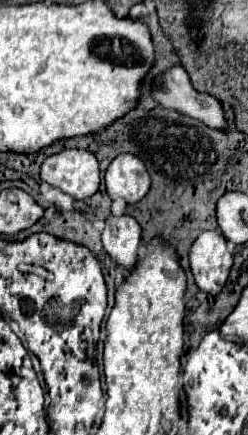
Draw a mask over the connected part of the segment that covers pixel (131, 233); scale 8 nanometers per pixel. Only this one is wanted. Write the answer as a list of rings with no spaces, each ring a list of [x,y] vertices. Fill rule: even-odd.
[[[109,215],[105,219],[101,241],[115,263],[131,269],[139,257],[141,227],[131,215]]]

